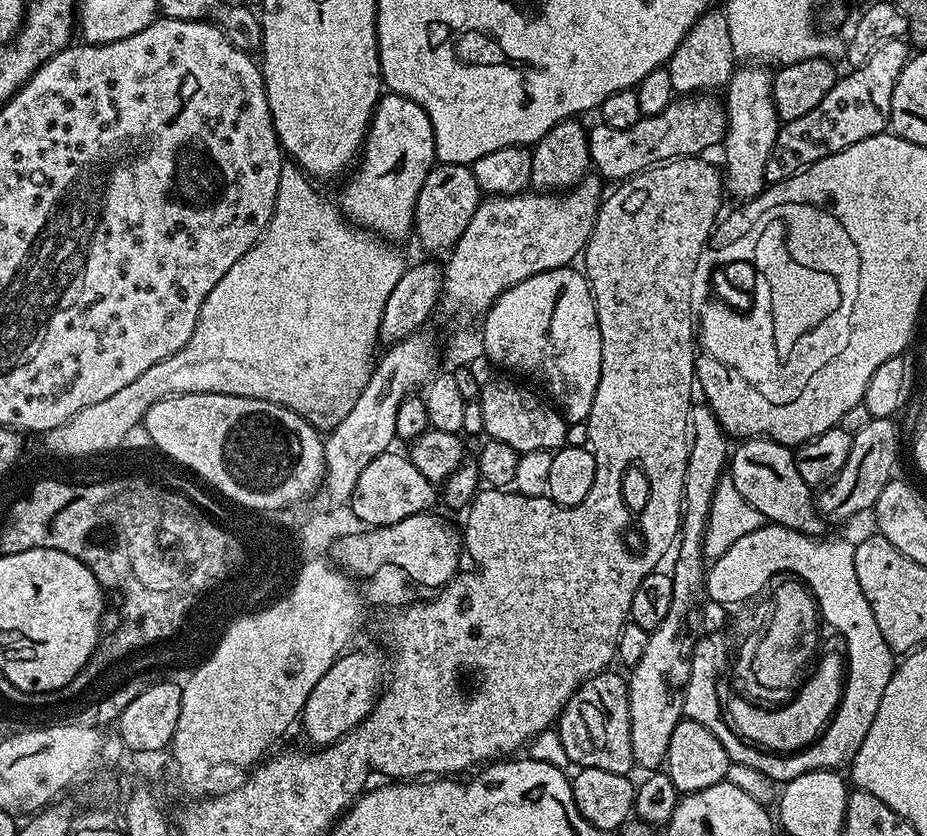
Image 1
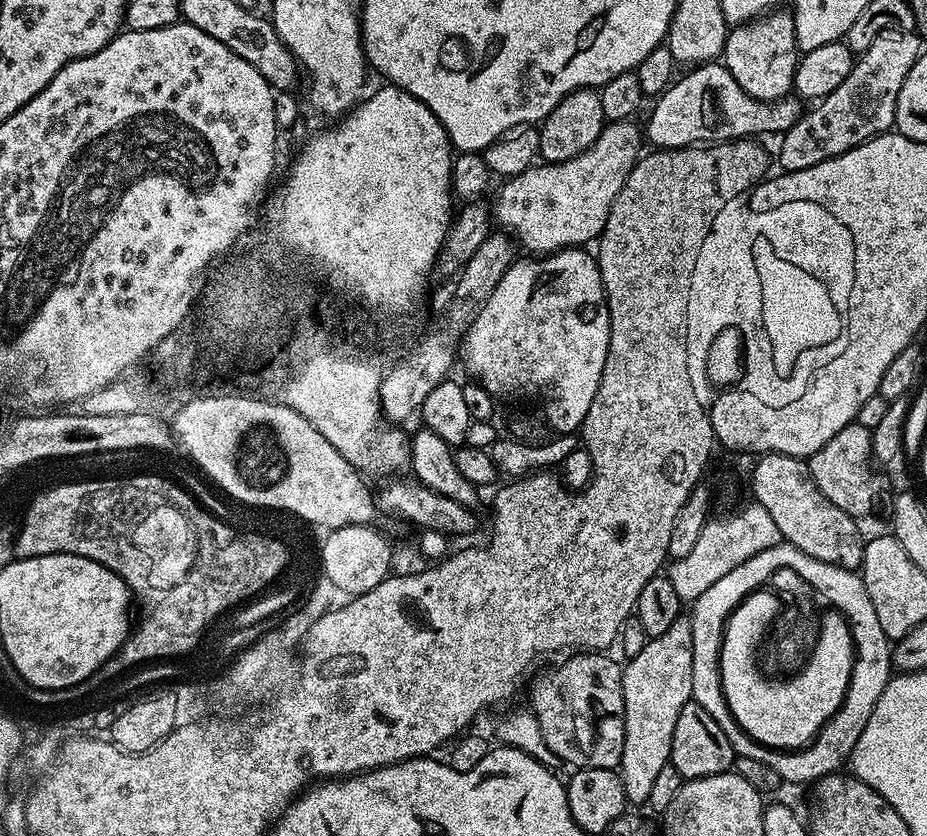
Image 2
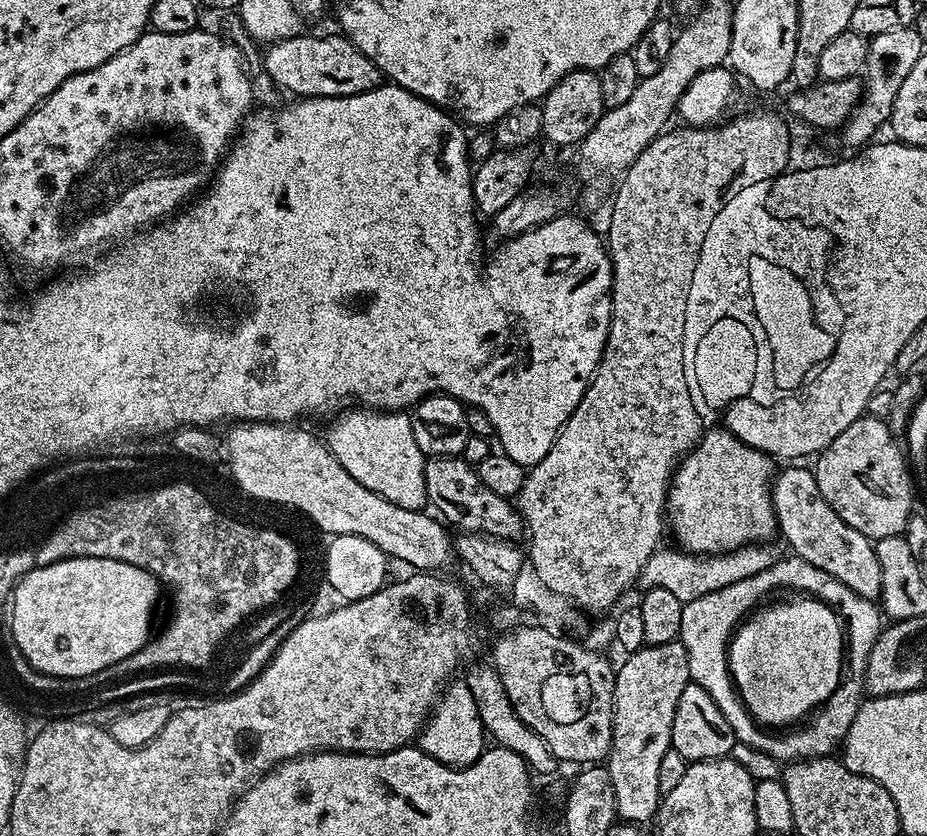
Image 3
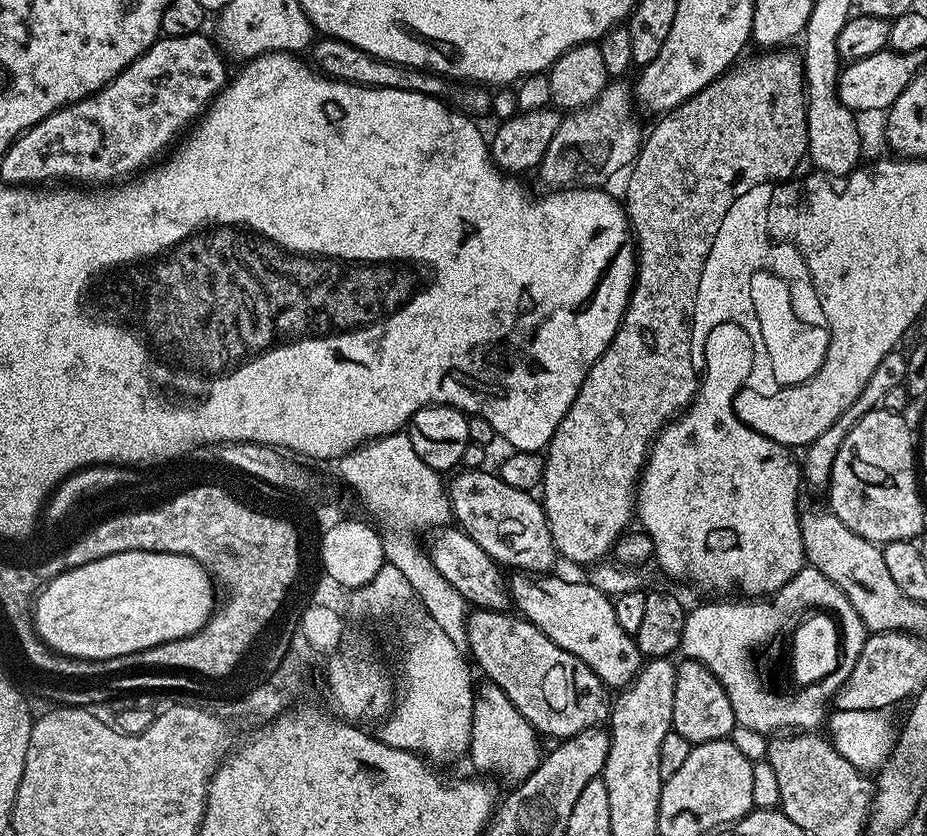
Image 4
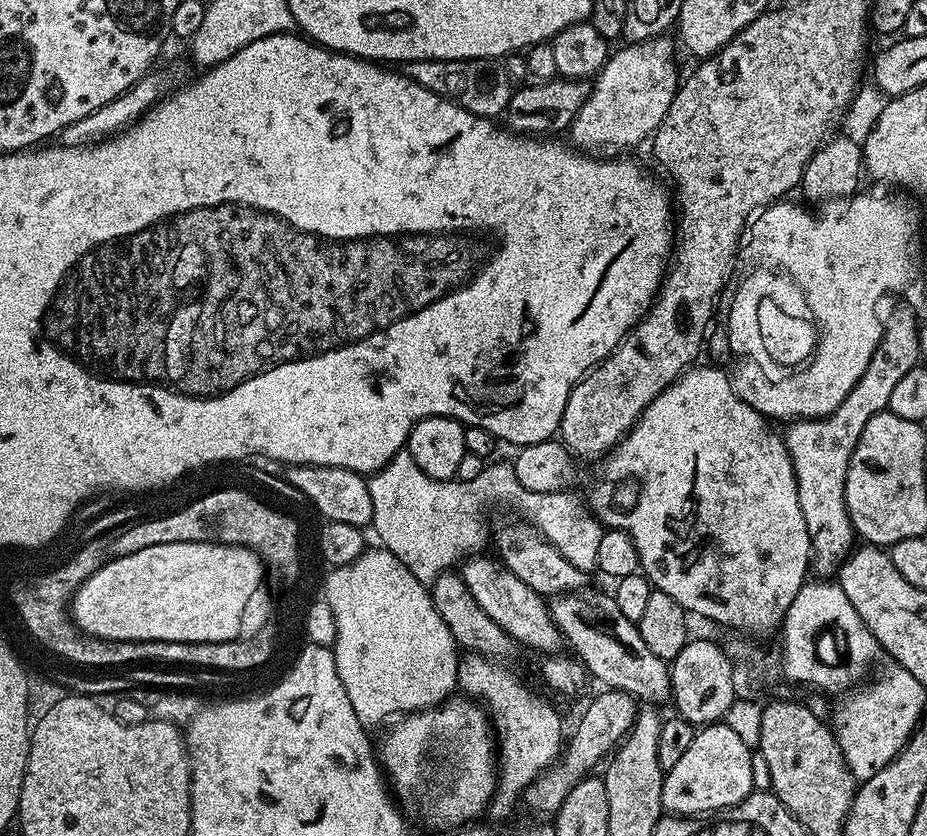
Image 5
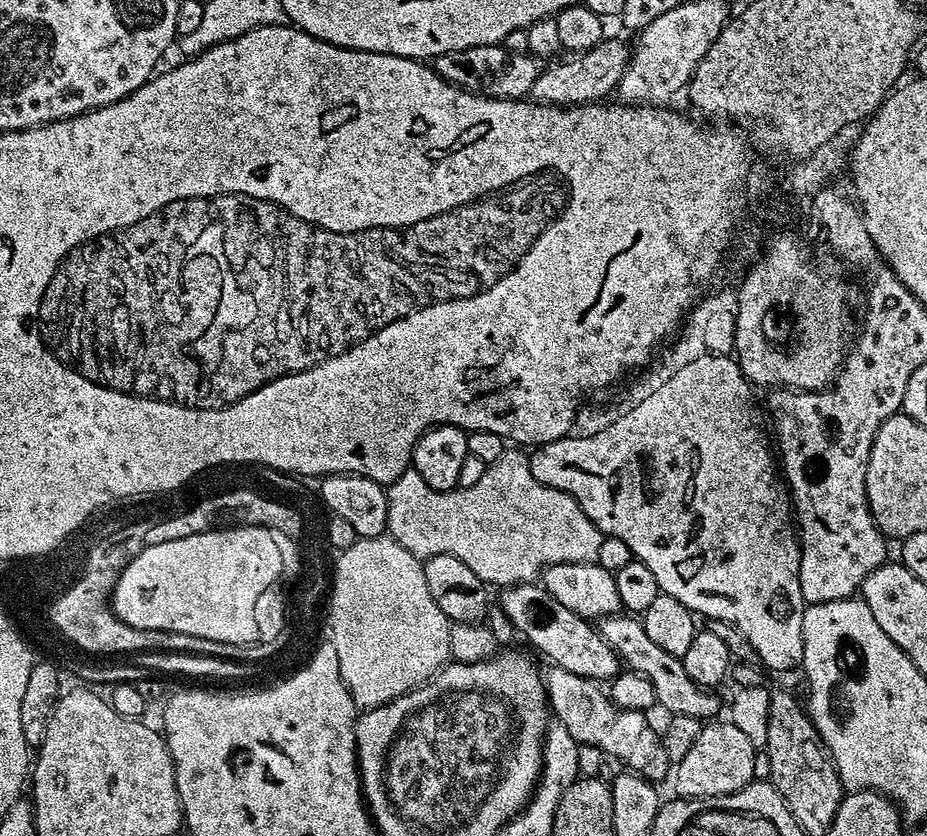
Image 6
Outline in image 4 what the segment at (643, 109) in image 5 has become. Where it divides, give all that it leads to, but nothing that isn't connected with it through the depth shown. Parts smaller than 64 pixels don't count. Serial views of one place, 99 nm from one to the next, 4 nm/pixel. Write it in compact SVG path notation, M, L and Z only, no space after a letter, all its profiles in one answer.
M610 82L594 103L587 108L569 111L561 119L538 169L545 189L598 188L607 185L607 180L620 170L625 171L635 163L644 136L635 130L629 118L634 109L634 96L631 87L624 82Z

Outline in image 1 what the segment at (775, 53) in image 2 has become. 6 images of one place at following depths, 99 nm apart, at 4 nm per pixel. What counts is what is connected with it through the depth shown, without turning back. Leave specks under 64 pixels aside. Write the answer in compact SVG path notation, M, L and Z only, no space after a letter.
M740 66L728 79L726 93L726 111L728 114L728 131L724 133L724 164L722 175L724 190L736 202L747 202L761 196L766 187L766 158L774 150L782 121L776 114L772 97L773 73L764 66Z

